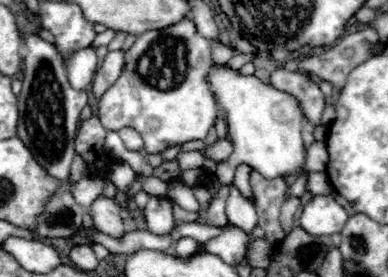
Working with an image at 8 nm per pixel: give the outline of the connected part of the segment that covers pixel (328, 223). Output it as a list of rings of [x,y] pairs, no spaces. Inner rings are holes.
[[[334,195],[328,197],[312,197],[308,205],[304,205],[302,215],[298,219],[300,227],[312,235],[332,235],[340,233],[344,223],[348,221],[346,209],[336,201]]]

